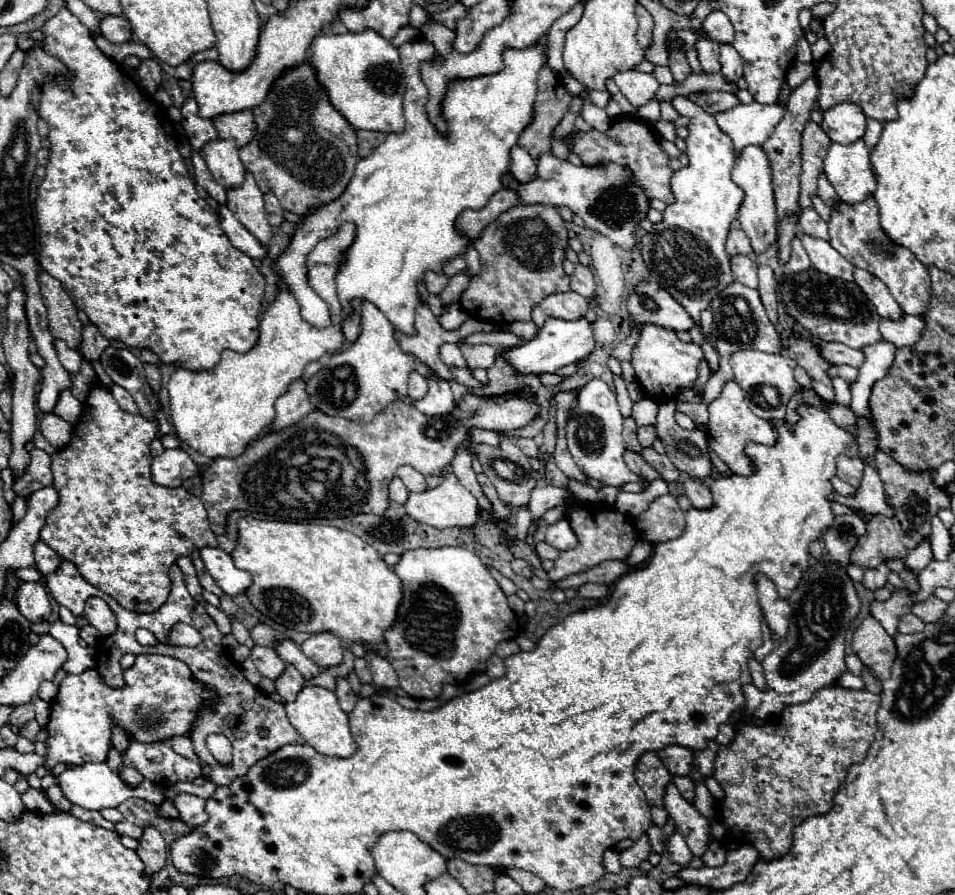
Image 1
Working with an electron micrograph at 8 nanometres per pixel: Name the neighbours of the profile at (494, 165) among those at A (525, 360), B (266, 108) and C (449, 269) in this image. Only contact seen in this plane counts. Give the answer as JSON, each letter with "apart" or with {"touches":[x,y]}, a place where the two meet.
{"A":"apart","B":{"touches":[338,196]},"C":{"touches":[449,260]}}

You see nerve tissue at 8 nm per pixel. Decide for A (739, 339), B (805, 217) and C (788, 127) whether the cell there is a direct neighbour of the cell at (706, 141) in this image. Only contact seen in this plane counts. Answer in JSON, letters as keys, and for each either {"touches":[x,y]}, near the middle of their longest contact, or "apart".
{"A":{"touches":[724,288]},"B":"apart","C":"apart"}

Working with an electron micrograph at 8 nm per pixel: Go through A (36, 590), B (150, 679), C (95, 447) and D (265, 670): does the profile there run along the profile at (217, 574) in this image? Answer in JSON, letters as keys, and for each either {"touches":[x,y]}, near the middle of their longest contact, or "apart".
{"A":"apart","B":"apart","C":{"touches":[208,546]},"D":"apart"}

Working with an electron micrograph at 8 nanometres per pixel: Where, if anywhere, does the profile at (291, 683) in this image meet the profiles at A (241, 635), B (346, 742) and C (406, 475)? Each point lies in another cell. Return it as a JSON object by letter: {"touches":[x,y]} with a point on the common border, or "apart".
{"A":"apart","B":{"touches":[296,696]},"C":"apart"}

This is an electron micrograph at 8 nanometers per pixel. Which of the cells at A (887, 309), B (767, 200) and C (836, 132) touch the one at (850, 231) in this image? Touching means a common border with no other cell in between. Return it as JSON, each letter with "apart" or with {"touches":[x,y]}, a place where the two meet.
{"A":{"touches":[883,284]},"B":"apart","C":"apart"}

